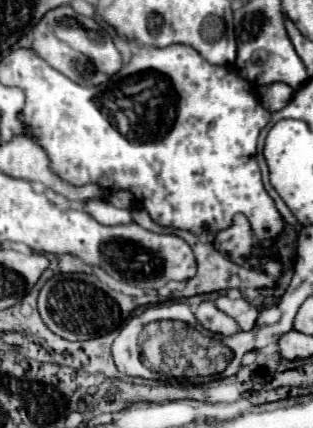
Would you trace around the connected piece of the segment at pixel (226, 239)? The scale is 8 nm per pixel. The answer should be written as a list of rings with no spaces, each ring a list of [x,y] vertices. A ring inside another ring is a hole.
[[[243,214],[235,216],[233,226],[215,236],[215,248],[223,254],[231,254],[233,262],[243,262],[245,256],[253,254],[255,246],[249,220]]]

